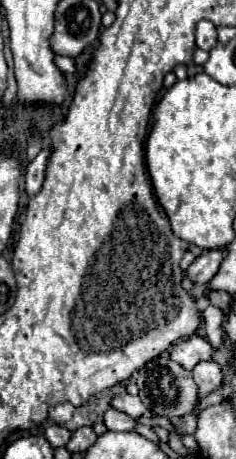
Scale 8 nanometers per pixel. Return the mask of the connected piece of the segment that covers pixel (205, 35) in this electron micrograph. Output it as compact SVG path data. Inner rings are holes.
M199 21L195 31L195 43L203 51L211 51L217 45L217 27L211 21Z

